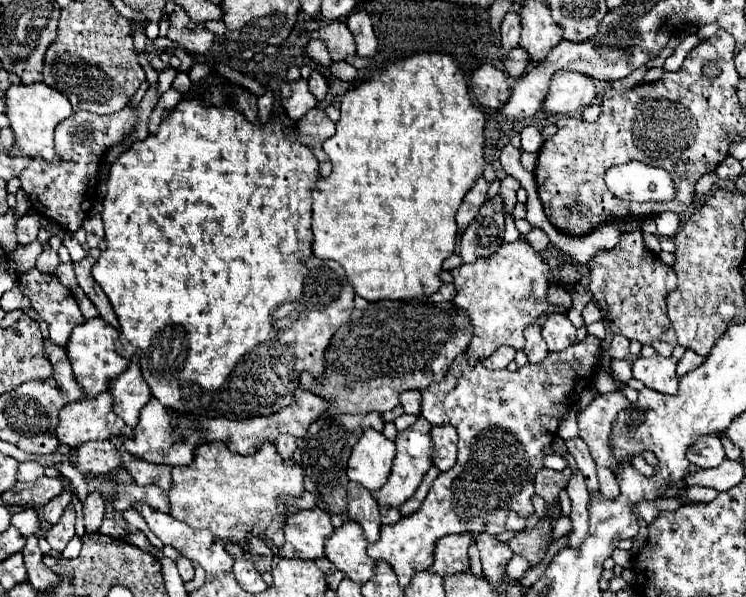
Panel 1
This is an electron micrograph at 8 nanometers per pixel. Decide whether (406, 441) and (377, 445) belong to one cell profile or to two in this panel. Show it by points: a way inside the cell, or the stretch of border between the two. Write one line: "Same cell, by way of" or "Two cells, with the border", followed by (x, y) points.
Two cells, with the border (372, 492), (380, 489), (390, 476), (396, 454), (395, 441)

